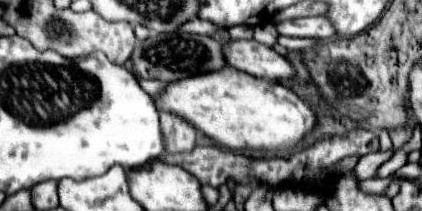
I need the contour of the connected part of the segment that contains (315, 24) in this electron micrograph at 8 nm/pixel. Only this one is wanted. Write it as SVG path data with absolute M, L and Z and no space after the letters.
M302 17L292 21L280 21L276 23L276 29L280 35L286 37L312 37L312 39L330 39L336 35L336 29L332 29L332 23L328 17Z

